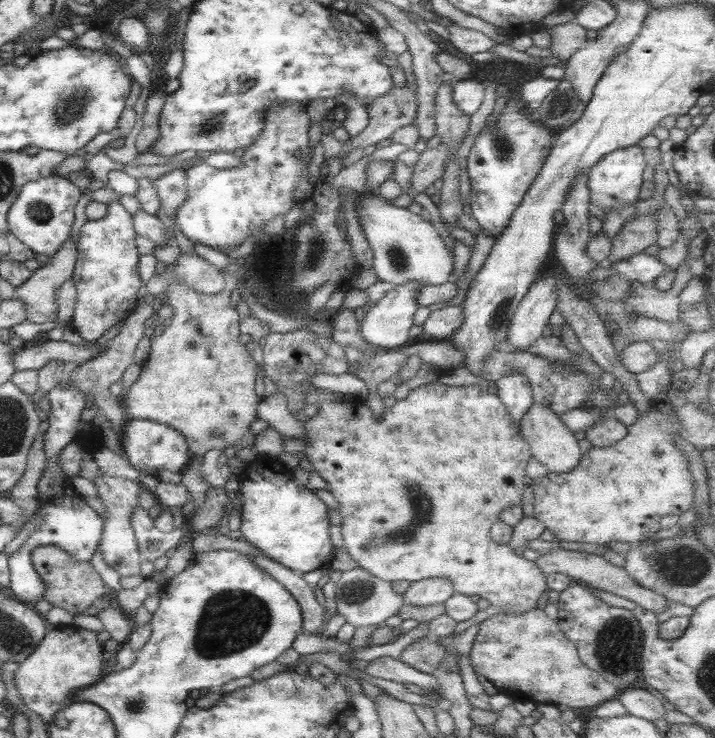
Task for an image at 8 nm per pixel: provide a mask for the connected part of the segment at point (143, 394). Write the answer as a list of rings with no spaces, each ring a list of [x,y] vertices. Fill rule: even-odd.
[[[230,263],[227,269],[223,291],[218,294],[202,294],[179,282],[168,287],[164,292],[167,296],[164,303],[173,308],[171,324],[161,333],[151,333],[152,347],[147,362],[141,365],[140,377],[122,398],[124,411],[130,419],[159,422],[184,436],[190,453],[190,461],[185,464],[184,470],[194,457],[203,457],[208,450],[223,452],[228,447],[234,447],[239,451],[254,445],[255,435],[250,431],[250,425],[256,421],[256,412],[263,399],[256,396],[255,390],[258,367],[246,345],[238,339],[241,318],[236,307],[229,303],[229,296],[243,276],[244,268]]]

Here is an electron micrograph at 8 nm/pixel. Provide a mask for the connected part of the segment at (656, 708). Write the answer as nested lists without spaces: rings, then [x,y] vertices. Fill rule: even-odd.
[[[643,685],[626,689],[619,701],[625,706],[628,715],[654,722],[664,719],[667,710],[656,696],[652,695]]]

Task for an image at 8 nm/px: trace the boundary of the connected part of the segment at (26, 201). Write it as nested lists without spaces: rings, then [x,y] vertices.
[[[59,175],[40,178],[36,182],[28,182],[20,189],[16,200],[7,212],[7,223],[10,232],[20,241],[23,242],[36,255],[51,257],[56,250],[60,248],[69,238],[70,231],[75,219],[74,209],[76,203],[81,197],[81,190],[78,186],[73,185],[67,178]]]

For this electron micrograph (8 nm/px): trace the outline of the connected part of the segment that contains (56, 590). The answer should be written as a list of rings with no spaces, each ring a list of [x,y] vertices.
[[[54,545],[41,546],[31,552],[31,561],[45,584],[44,598],[52,604],[78,615],[92,604],[98,602],[108,588],[103,583],[100,575],[93,569],[89,562],[78,562],[74,560],[62,548]]]

